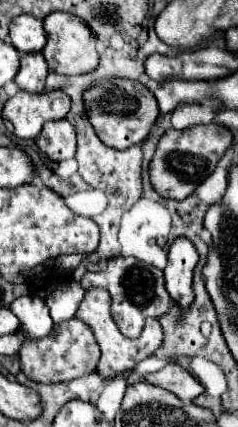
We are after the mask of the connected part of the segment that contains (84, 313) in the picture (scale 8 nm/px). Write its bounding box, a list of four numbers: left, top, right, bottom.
[77,287,163,377]

